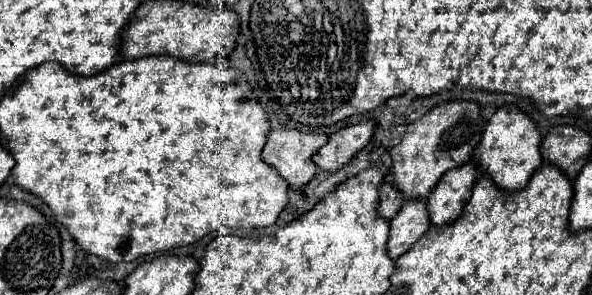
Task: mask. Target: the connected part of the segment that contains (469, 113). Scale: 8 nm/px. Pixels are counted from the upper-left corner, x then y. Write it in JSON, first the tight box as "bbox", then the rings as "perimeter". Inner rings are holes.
{"bbox":[390,101,482,199],"perimeter":[[[446,101],[432,107],[426,115],[408,123],[402,141],[390,149],[392,171],[396,175],[394,185],[406,199],[428,199],[446,171],[470,161],[472,151],[480,143],[482,129],[482,107],[476,101]]]}

